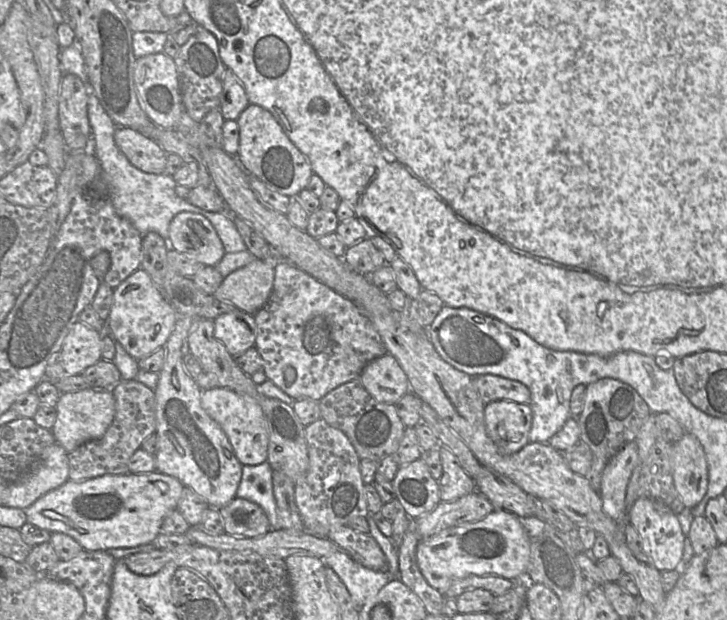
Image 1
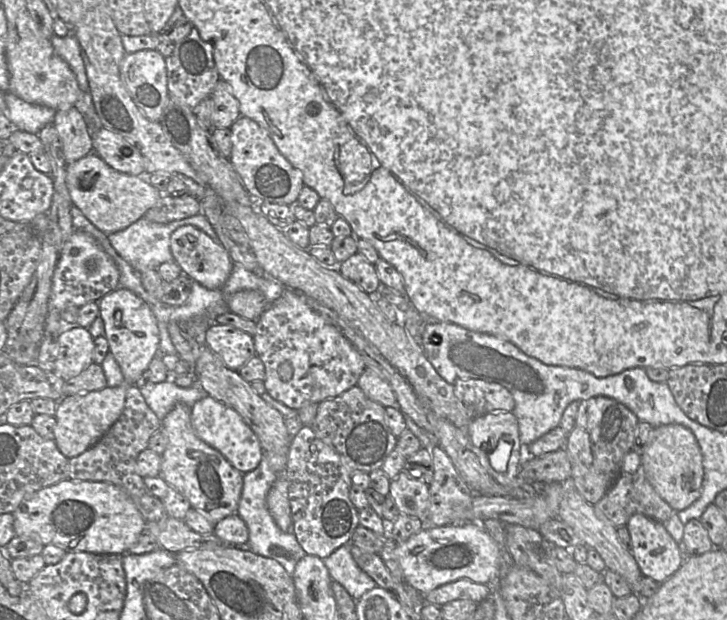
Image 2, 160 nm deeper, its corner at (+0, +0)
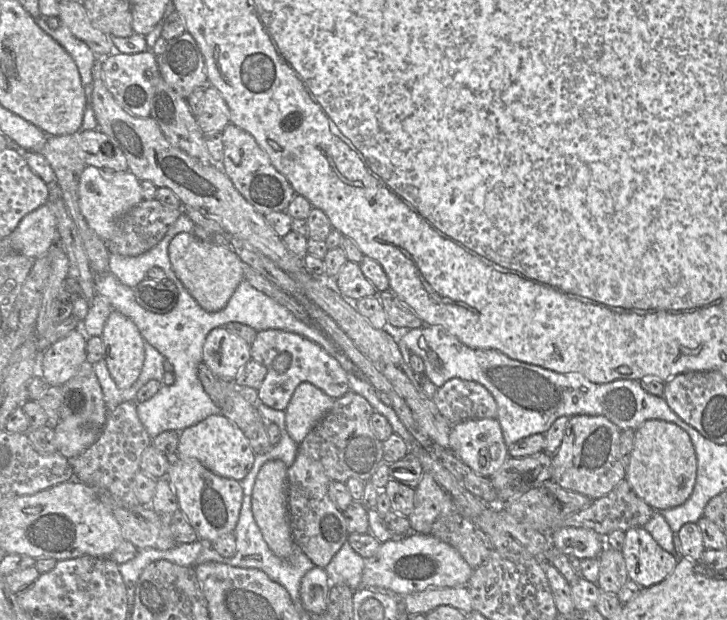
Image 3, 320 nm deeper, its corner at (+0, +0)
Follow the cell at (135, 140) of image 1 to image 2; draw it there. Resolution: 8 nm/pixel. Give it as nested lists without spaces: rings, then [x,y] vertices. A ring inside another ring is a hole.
[[[100,127],[91,137],[93,151],[115,170],[135,176],[147,174],[140,150],[120,134]]]

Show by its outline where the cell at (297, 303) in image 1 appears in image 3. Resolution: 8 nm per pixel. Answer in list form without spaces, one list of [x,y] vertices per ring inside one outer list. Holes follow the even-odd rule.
[[[277,329],[259,331],[251,344],[251,359],[263,365],[267,374],[258,391],[266,406],[285,411],[298,385],[311,383],[325,394],[337,399],[350,391],[348,374],[340,363],[320,345],[293,332]]]

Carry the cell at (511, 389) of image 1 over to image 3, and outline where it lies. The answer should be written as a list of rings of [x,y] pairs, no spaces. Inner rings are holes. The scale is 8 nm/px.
[[[452,378],[437,389],[433,401],[451,425],[497,417],[494,397],[476,381]]]

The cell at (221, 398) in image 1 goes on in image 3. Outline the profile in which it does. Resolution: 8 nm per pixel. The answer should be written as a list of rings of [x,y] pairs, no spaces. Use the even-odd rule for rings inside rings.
[[[219,413],[219,414],[210,415],[207,418],[205,418],[204,420],[198,422],[197,424],[189,426],[189,427],[185,428],[184,430],[180,431],[177,451],[176,451],[175,456],[172,456],[171,459],[173,457],[175,457],[175,458],[195,458],[199,462],[201,462],[202,465],[204,465],[207,469],[209,469],[213,473],[215,473],[219,476],[222,476],[222,477],[232,478],[232,479],[240,481],[247,475],[247,473],[252,468],[255,456],[256,456],[256,454],[253,452],[253,450],[250,446],[250,442],[249,442],[248,438],[245,436],[244,432],[237,425],[235,425],[228,418],[226,418],[223,414]]]

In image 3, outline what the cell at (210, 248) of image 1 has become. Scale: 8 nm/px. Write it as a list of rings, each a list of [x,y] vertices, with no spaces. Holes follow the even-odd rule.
[[[179,233],[170,242],[168,254],[173,271],[188,293],[207,312],[218,312],[244,280],[243,263],[232,248],[207,243],[192,233]]]

